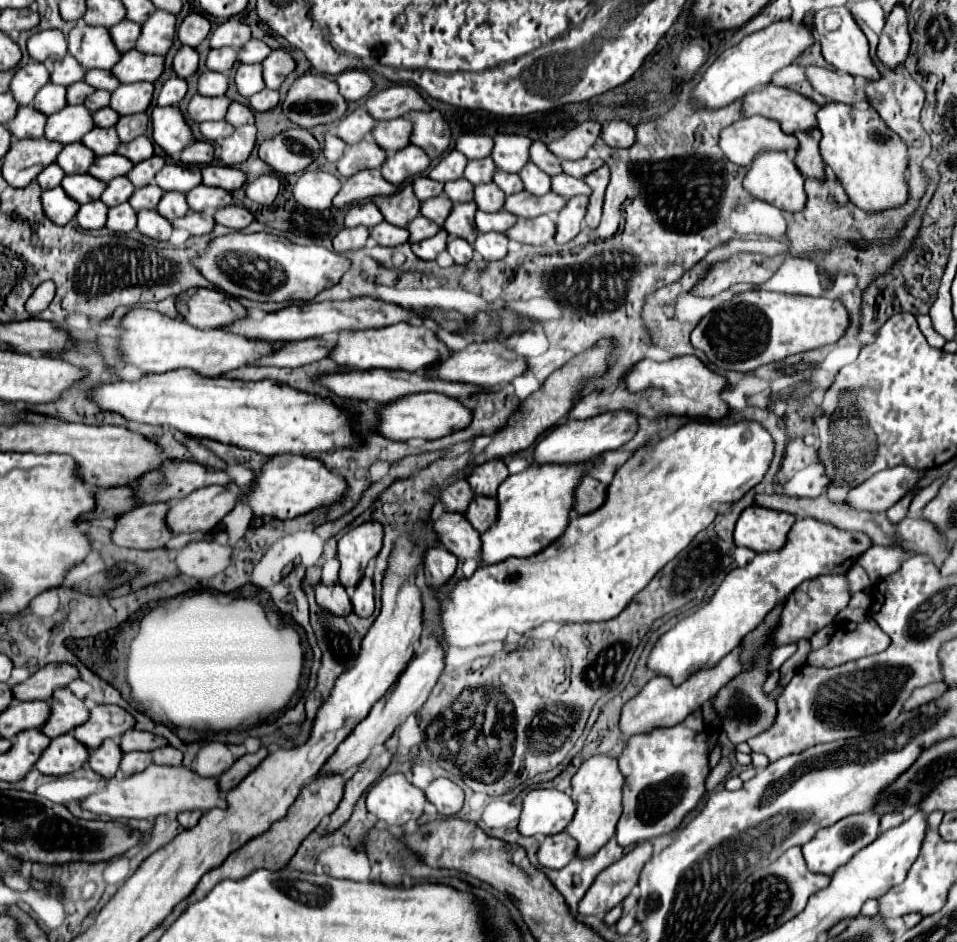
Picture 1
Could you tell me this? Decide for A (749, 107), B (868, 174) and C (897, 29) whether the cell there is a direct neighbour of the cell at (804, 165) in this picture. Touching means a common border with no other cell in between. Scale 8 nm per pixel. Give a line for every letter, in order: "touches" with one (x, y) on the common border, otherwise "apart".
A: touches (804, 129)
B: touches (818, 146)
C: apart

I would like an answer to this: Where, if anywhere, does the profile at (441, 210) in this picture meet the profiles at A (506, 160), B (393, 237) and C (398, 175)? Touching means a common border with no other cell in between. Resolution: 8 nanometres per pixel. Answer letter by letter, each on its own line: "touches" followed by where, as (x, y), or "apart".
A: apart
B: apart
C: apart

